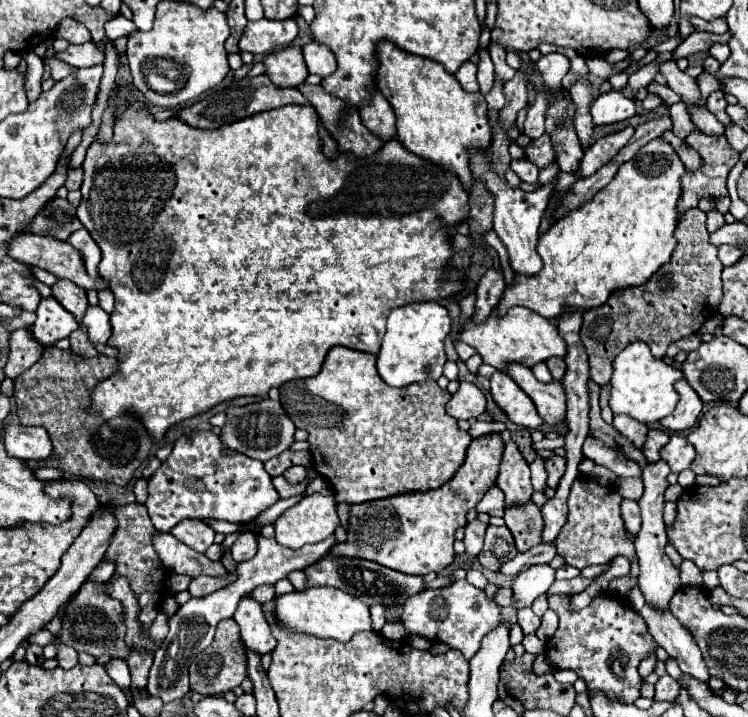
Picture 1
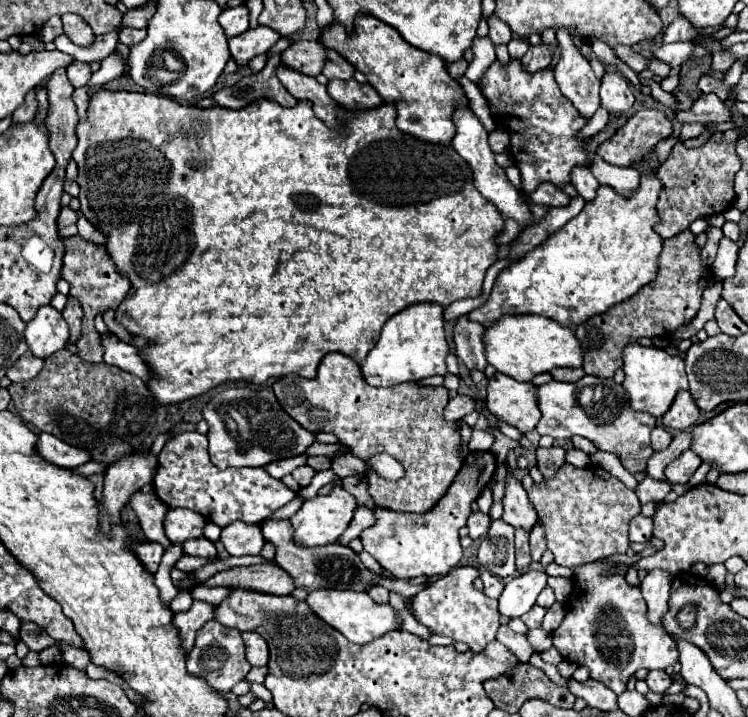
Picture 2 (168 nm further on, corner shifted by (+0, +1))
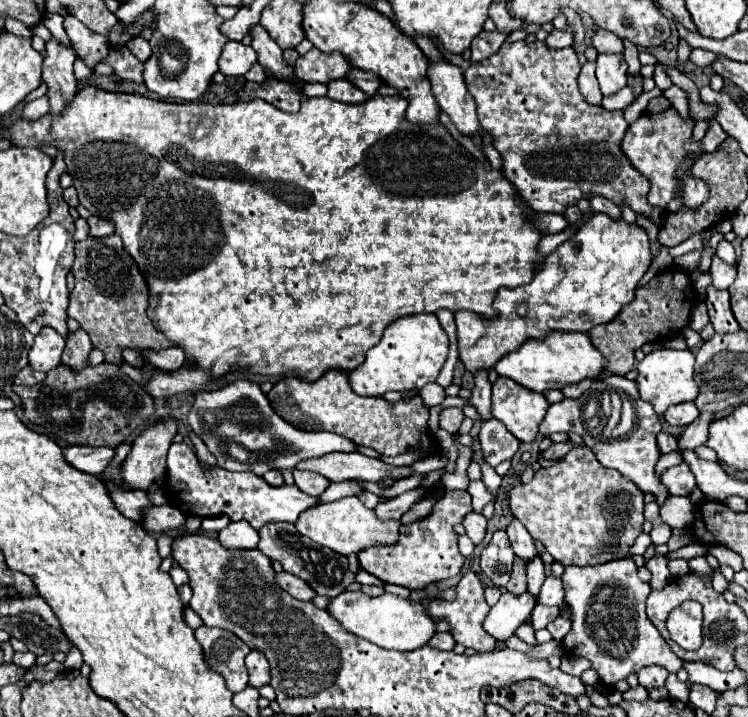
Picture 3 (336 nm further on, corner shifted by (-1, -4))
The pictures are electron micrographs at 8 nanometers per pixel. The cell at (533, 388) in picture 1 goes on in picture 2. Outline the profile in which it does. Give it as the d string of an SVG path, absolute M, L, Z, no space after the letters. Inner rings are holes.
M593 375L581 377L581 381L575 383L559 383L551 381L545 385L535 385L537 391L537 403L541 409L541 421L537 425L539 435L551 435L555 439L571 439L573 435L587 437L593 441L601 451L615 453L625 469L629 469L633 475L637 471L645 471L647 459L651 457L653 449L649 445L649 435L655 427L655 417L647 413L635 413L629 407L627 395L621 385L617 385L613 379L599 379ZM587 387L597 387L603 389L599 391L599 401L589 405L589 411L581 403L581 391Z

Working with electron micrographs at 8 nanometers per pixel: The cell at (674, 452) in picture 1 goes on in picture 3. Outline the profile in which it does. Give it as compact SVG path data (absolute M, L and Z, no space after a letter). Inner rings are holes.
M682 462L680 466L664 470L662 472L662 482L668 486L672 496L688 496L692 492L692 488L696 486L694 474L690 472L686 462Z

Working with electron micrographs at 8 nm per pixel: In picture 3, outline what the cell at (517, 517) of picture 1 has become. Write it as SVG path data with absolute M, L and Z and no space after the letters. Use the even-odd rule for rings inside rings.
M520 558L514 560L514 570L512 570L510 582L506 584L506 590L510 594L516 594L516 596L526 592L526 564Z

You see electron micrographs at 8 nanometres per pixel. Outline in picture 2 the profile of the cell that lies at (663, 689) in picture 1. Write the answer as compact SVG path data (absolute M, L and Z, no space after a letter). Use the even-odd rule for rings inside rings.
M649 671L649 675L647 675L647 685L649 685L649 689L653 691L653 693L659 693L659 695L665 695L667 693L667 689L671 687L671 677L665 673L665 671Z

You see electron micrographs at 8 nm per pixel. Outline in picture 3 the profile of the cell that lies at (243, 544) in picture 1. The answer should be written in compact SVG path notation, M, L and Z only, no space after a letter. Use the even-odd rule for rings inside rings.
M230 522L224 530L218 532L222 546L226 548L256 548L258 546L258 532L248 526L248 522Z

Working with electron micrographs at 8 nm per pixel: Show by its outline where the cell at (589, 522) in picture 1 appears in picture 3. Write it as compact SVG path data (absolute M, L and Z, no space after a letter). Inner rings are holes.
M574 446L564 460L540 468L528 484L516 484L508 496L512 516L518 518L530 536L540 540L554 560L564 566L596 566L626 558L644 524L642 490L638 490L634 482L628 482L618 470L600 466L586 446ZM622 494L626 498L622 498ZM614 498L622 500L620 510L604 510Z

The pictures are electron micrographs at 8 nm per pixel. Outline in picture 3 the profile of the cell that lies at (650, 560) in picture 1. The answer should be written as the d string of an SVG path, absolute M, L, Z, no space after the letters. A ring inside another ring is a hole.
M700 414L696 418L696 422L692 422L692 426L688 426L682 432L682 438L678 440L678 450L682 450L682 448L694 450L696 446L704 444L708 440L708 426L714 418L716 418L716 414Z

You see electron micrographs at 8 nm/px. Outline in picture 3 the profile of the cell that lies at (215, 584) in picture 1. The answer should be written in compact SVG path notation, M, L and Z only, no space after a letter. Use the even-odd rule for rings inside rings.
M280 572L280 574L276 574L276 580L278 580L278 584L280 584L290 596L294 596L296 600L312 600L312 598L316 596L316 592L314 592L304 580L296 578L296 576L290 574L290 572Z

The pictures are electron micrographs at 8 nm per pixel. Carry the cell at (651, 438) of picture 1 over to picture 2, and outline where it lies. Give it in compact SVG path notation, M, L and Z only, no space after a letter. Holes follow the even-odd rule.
M655 427L651 431L651 447L653 447L653 451L663 451L663 449L667 449L669 443L671 443L671 433L667 429Z

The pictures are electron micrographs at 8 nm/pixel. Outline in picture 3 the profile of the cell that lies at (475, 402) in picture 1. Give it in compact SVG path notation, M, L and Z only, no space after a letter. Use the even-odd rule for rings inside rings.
M446 408L440 414L440 428L448 430L450 434L456 434L462 420L464 420L464 414L460 408Z

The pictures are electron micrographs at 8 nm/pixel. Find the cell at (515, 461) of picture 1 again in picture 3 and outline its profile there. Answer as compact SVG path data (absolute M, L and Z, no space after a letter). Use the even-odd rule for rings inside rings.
M512 520L506 532L508 532L508 538L510 538L512 550L520 560L524 560L528 564L534 556L538 556L538 550L534 546L534 538L528 534L528 530L522 526L522 522Z

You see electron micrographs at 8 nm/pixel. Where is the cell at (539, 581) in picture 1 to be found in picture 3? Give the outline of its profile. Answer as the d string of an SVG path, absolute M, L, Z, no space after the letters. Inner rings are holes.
M504 592L486 614L484 630L496 640L508 640L516 632L516 628L526 622L532 608L534 600L528 592L520 596Z

